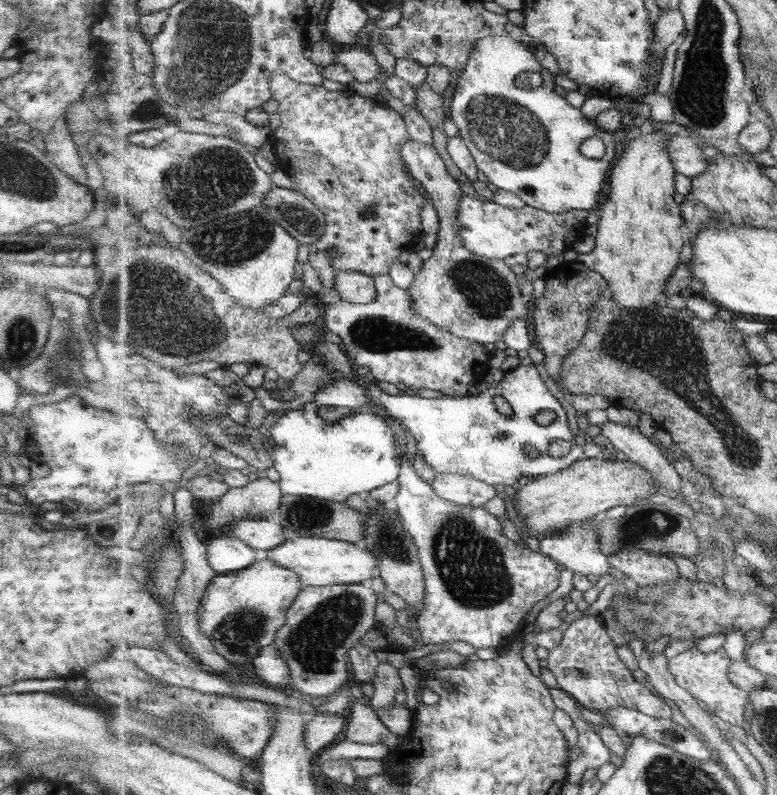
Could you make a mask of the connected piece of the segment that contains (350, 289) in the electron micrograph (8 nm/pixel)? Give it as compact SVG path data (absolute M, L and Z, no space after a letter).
M344 271L338 276L335 290L339 292L341 299L353 304L369 304L377 300L377 287L371 276L361 272Z

